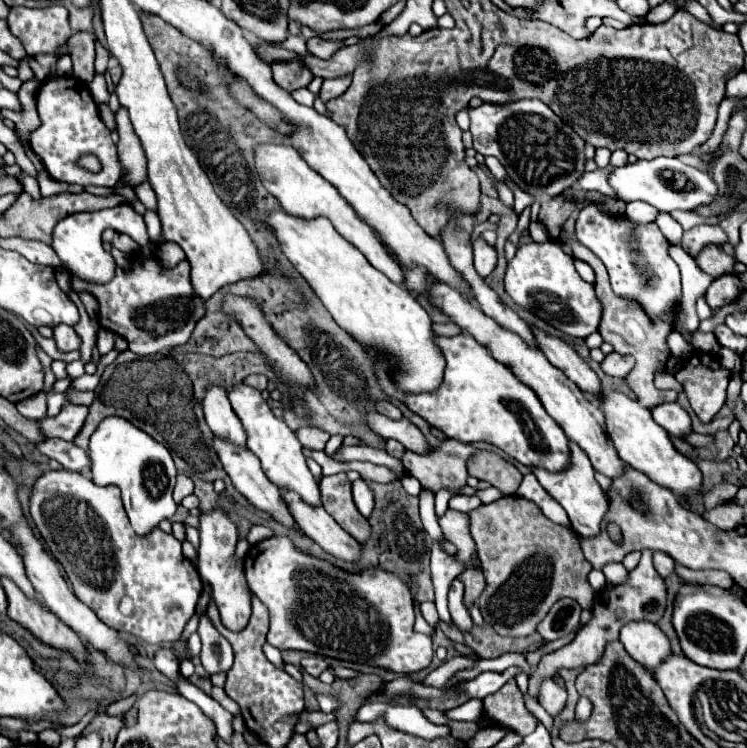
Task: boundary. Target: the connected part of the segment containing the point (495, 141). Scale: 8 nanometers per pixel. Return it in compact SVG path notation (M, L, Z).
M519 100L497 106L481 104L467 112L471 116L473 148L483 156L499 158L513 184L523 192L531 196L559 196L583 176L587 162L583 138L541 100Z

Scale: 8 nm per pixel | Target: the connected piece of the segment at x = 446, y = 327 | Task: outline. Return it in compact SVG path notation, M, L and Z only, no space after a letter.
M447 322L447 324L433 324L433 332L435 332L437 336L457 336L457 334L461 334L461 330L455 328L453 322Z

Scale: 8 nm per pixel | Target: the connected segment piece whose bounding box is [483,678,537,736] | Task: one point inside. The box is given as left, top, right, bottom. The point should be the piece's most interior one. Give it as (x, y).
(505, 707)

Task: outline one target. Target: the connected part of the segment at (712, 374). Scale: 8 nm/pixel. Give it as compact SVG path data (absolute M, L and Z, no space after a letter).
M693 354L683 362L675 378L681 382L697 418L703 424L711 422L725 404L727 384L731 378L729 370L723 372L713 356L709 356L709 364L705 366L705 358Z

